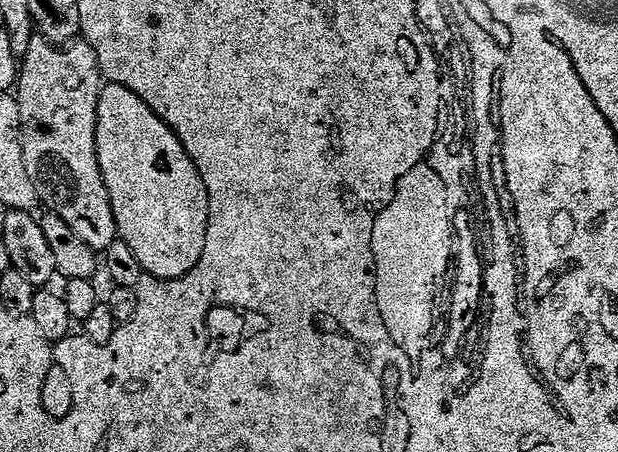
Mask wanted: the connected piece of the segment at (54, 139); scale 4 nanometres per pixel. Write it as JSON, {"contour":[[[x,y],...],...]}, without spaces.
{"contour":[[[33,35],[29,48],[44,48],[40,56],[32,56],[28,49],[22,60],[32,60],[32,64],[21,63],[18,68],[18,99],[20,102],[20,141],[22,154],[26,162],[26,174],[36,191],[37,201],[45,204],[51,215],[62,218],[86,246],[90,246],[98,254],[104,253],[108,247],[96,240],[96,232],[108,232],[108,224],[114,222],[114,210],[110,206],[110,194],[106,190],[106,182],[102,178],[102,170],[98,162],[96,149],[96,115],[98,114],[98,98],[102,87],[102,77],[98,58],[94,50],[83,38],[77,38],[71,44],[51,44],[45,36]]]}

